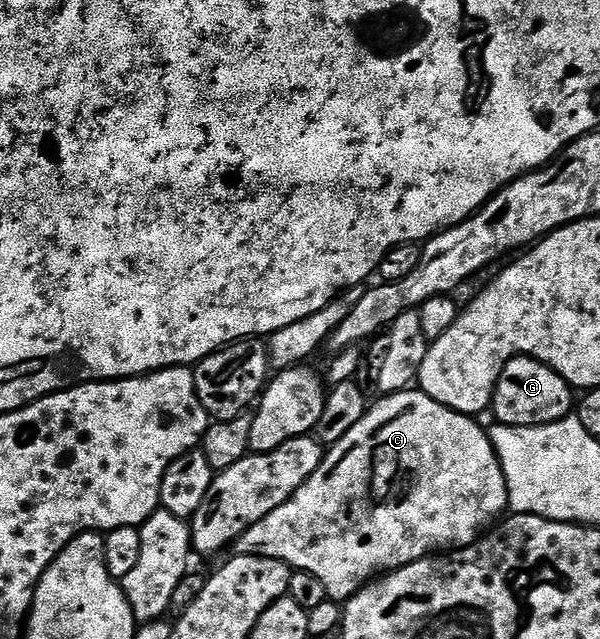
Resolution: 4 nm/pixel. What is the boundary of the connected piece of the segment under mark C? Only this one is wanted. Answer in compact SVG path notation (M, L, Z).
M418 389L398 391L395 395L382 396L378 401L380 403L372 402L368 406L361 421L357 421L357 425L353 425L353 429L349 429L349 433L345 433L341 441L330 444L319 468L296 489L293 497L285 501L285 505L273 509L273 513L269 513L264 519L257 521L257 525L245 529L245 533L239 535L233 544L235 555L256 555L262 559L280 559L282 563L286 563L295 571L313 573L313 577L317 577L317 581L325 585L328 600L346 601L352 595L357 594L364 585L384 573L393 572L399 567L428 558L432 553L443 553L448 549L468 547L470 543L480 538L481 532L488 526L486 523L490 519L498 520L504 514L502 511L508 510L507 482L503 476L499 458L495 455L495 447L491 444L491 436L475 424L478 422L472 416L458 415L453 409L441 406L440 403L433 401L425 392Z

